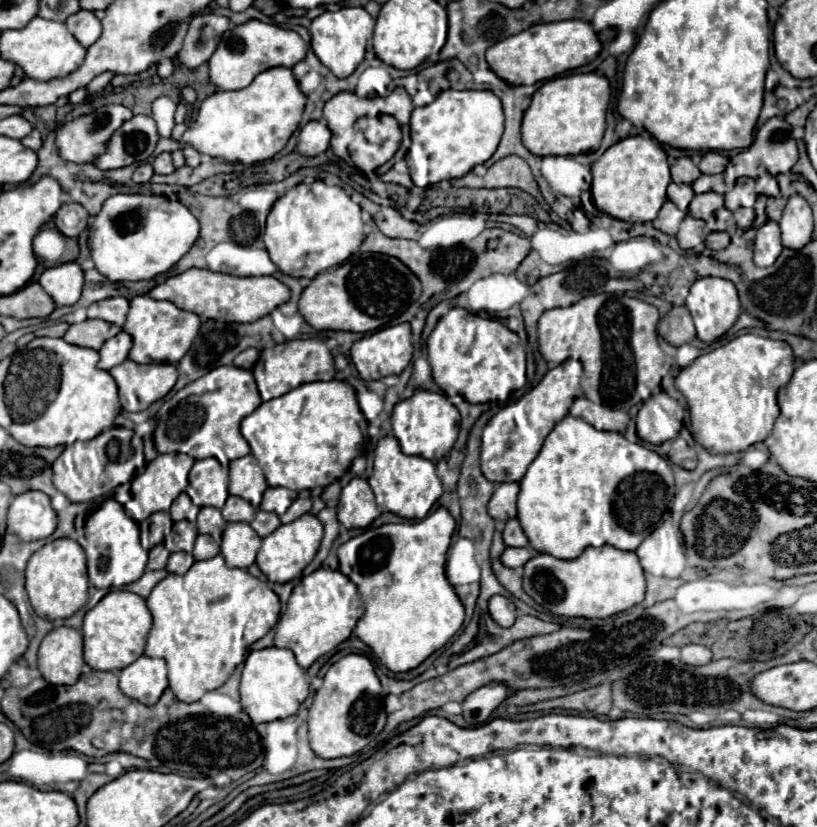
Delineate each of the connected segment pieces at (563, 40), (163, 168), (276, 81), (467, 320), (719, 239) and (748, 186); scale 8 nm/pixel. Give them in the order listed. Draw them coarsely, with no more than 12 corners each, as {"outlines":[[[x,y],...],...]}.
{"outlines":[[[581,19],[533,25],[487,49],[511,85],[593,61],[601,43]],[[161,153],[153,161],[155,173],[173,173],[171,153]],[[273,67],[207,97],[183,143],[239,163],[275,157],[307,97]],[[451,309],[427,339],[433,381],[469,403],[525,385],[525,347]],[[709,233],[705,245],[715,251],[729,245],[727,233]],[[741,177],[725,195],[725,207],[753,207],[755,181]]]}

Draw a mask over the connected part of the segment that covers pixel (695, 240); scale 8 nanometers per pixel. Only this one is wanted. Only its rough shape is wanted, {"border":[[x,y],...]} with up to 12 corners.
{"border":[[687,215],[677,233],[681,249],[703,243],[705,223]]}

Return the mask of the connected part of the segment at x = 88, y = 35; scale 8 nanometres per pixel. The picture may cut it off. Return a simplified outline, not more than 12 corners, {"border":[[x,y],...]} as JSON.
{"border":[[91,11],[69,17],[67,29],[83,47],[101,37],[101,21]]}

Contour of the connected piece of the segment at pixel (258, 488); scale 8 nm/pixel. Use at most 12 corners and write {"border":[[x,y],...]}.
{"border":[[253,455],[231,461],[229,493],[257,509],[269,485]]}

